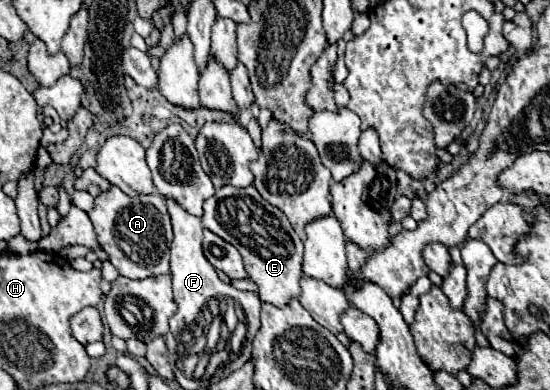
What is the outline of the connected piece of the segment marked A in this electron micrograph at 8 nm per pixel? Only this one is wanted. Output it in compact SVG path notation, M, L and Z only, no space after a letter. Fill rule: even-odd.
M111 186L95 196L95 206L87 212L87 216L95 228L99 248L109 256L109 262L121 276L139 280L169 272L169 246L173 232L163 196L147 194L131 198L121 188Z

